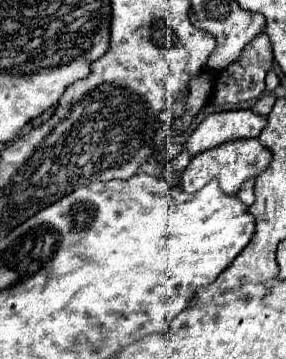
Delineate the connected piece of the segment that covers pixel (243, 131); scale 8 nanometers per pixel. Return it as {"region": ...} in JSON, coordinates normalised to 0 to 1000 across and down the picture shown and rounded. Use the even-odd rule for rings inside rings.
{"region":[[[804,306],[804,312],[748,312],[720,323],[685,362],[657,379],[643,418],[657,418],[671,435],[769,407],[804,390],[839,384],[902,384],[902,373],[923,362],[930,329],[909,318],[888,318],[881,306]]]}

